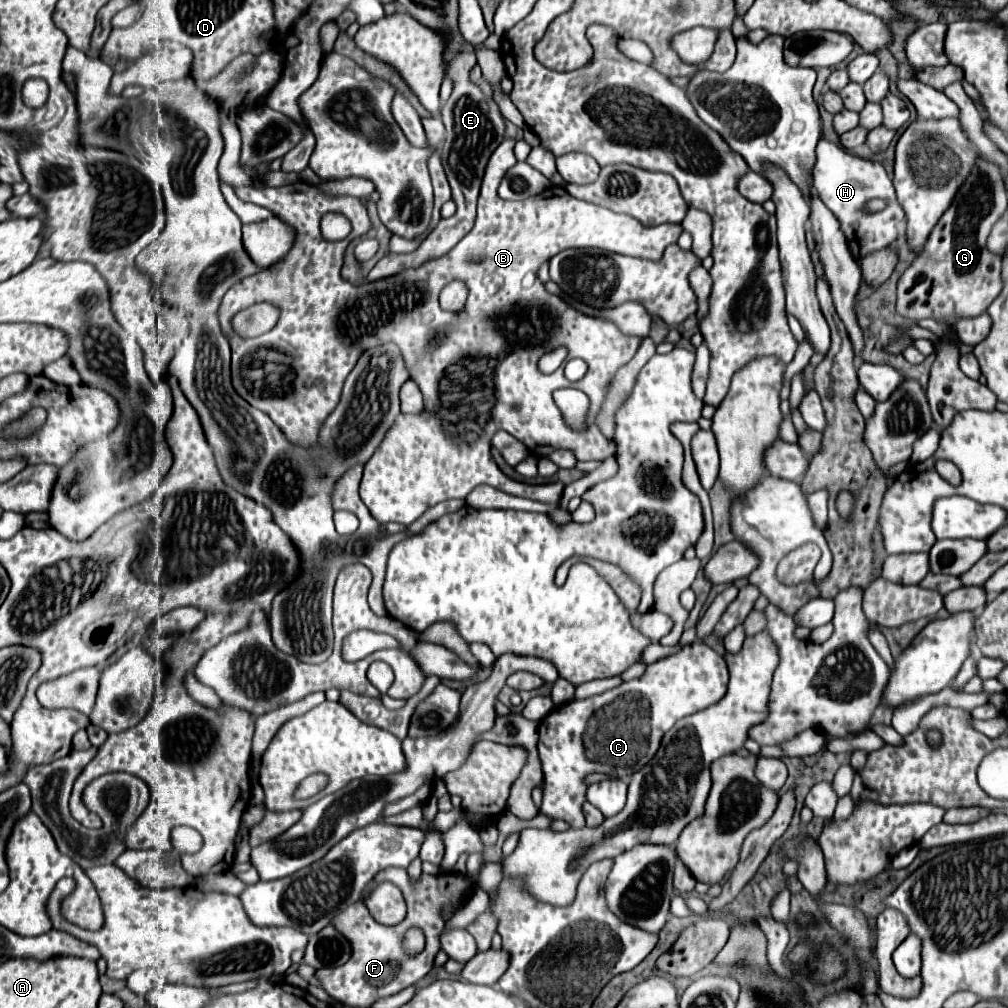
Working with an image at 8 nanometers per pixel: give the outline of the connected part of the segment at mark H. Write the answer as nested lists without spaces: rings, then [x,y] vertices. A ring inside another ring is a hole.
[[[821,139],[817,145],[817,163],[813,169],[813,187],[819,199],[829,207],[829,211],[839,219],[841,231],[847,237],[849,251],[855,259],[865,257],[871,251],[879,251],[895,243],[897,239],[897,221],[905,219],[903,207],[895,199],[893,181],[881,163],[863,159],[847,153],[839,143],[831,139]],[[869,199],[885,199],[887,207],[879,213],[863,213],[863,205]]]

